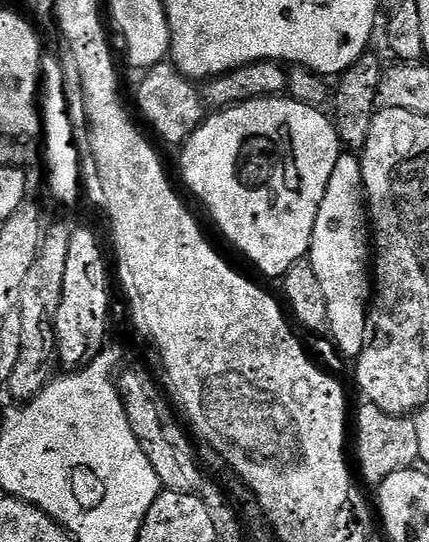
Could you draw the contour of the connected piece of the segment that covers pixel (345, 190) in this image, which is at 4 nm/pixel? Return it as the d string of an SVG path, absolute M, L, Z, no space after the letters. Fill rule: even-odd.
M339 154L336 169L328 177L320 213L312 229L308 258L328 300L328 332L338 351L349 361L357 361L364 349L366 313L372 298L372 228L368 218L362 160L357 154Z

